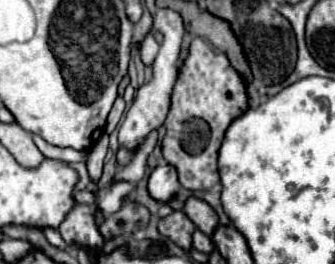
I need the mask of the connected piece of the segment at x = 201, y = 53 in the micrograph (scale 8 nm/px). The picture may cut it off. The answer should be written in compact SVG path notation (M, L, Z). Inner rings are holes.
M195 37L179 71L171 97L171 109L165 119L165 137L161 139L163 157L177 169L181 187L189 191L209 191L219 183L219 145L229 123L247 109L249 97L243 77L231 69L225 53L219 53L219 49L215 49L211 43Z

